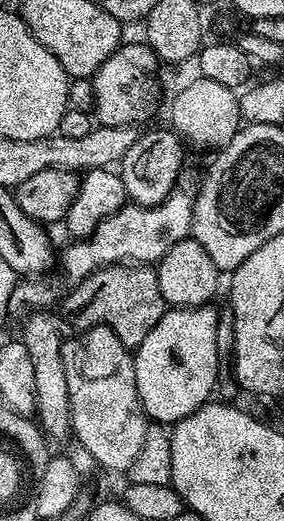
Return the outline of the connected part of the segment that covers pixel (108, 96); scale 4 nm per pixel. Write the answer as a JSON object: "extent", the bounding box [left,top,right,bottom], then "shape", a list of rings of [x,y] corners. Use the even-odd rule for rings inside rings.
{"extent":[92,43,161,126],"shape":[[[122,43],[99,66],[99,70],[92,76],[94,86],[94,100],[96,103],[95,116],[101,124],[119,126],[131,124],[141,126],[144,120],[149,120],[157,112],[157,103],[161,100],[161,84],[157,81],[157,67],[159,61],[155,50],[149,44]]]}

